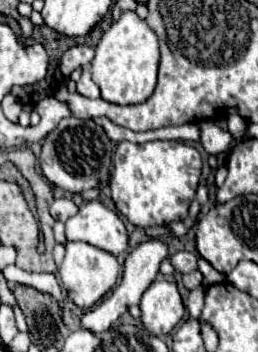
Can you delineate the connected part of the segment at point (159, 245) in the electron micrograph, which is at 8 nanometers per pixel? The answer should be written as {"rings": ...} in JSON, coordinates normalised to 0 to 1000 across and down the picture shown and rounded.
{"rings":[[[578,679],[547,696],[531,696],[484,736],[484,764],[477,764],[477,793],[469,810],[430,832],[430,844],[415,844],[407,855],[391,855],[384,866],[368,866],[353,884],[337,884],[314,906],[322,929],[337,929],[345,940],[368,940],[376,952],[391,952],[399,940],[415,940],[508,866],[531,866],[547,838],[562,832],[562,821],[601,798],[609,776],[616,776],[616,753],[632,736],[647,736],[655,724],[655,702],[640,685],[624,679]]]}

